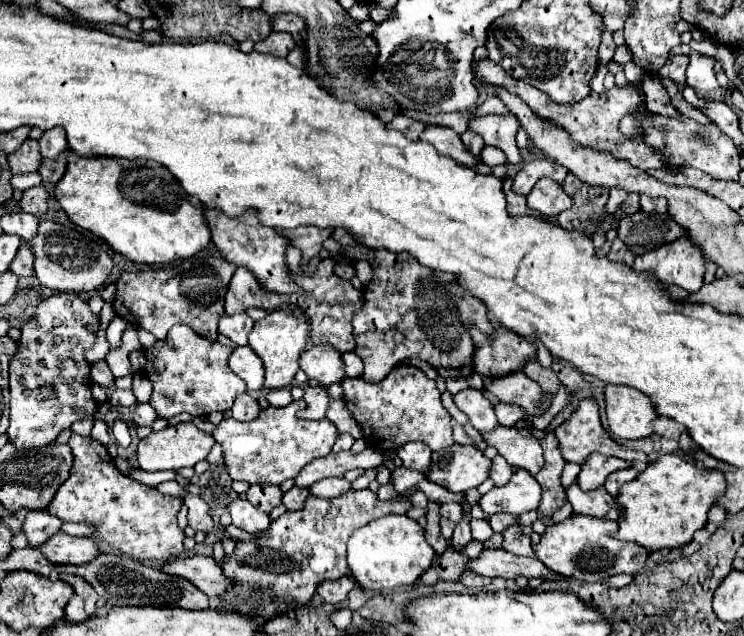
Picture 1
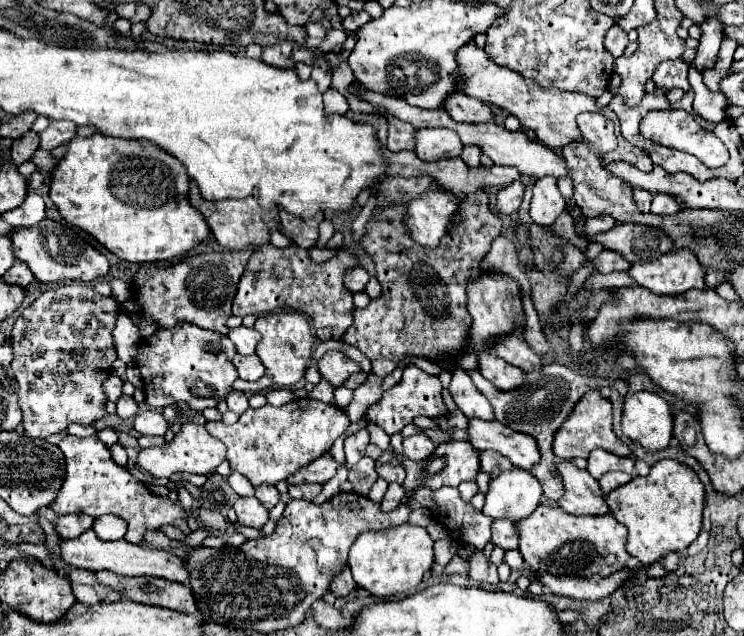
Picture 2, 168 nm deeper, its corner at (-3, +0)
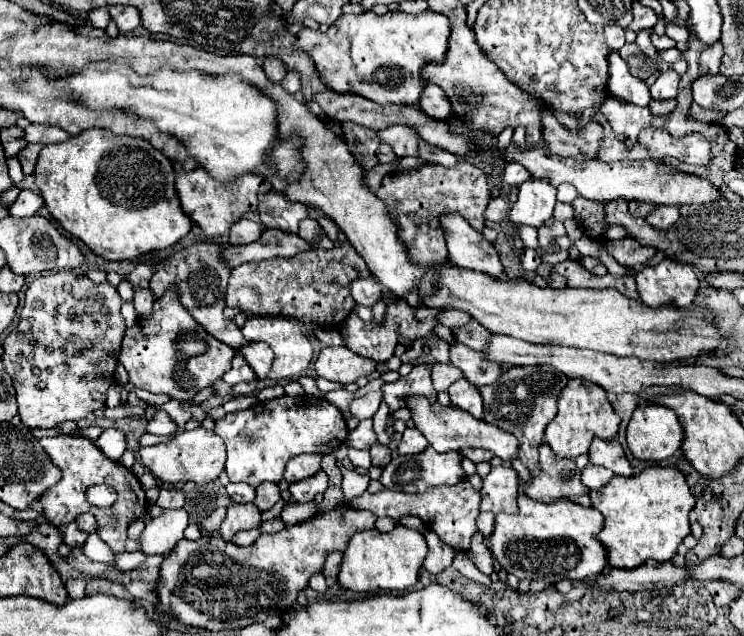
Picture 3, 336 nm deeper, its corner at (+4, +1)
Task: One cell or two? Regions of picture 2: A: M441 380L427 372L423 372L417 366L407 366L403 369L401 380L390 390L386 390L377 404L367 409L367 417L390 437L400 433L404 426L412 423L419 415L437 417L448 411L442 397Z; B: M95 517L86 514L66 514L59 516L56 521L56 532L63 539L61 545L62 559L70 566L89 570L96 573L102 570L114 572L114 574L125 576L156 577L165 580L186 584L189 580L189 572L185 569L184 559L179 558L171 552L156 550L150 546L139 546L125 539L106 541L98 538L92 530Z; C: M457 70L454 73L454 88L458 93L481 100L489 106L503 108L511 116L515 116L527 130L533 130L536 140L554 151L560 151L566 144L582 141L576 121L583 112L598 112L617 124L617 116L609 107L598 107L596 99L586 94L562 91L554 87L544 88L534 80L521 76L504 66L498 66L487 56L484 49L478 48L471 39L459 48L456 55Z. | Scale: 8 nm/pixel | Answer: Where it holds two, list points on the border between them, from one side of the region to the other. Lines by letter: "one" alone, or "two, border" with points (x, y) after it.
A: one
B: two, border (91, 529), (82, 531), (72, 538), (63, 539)
C: one

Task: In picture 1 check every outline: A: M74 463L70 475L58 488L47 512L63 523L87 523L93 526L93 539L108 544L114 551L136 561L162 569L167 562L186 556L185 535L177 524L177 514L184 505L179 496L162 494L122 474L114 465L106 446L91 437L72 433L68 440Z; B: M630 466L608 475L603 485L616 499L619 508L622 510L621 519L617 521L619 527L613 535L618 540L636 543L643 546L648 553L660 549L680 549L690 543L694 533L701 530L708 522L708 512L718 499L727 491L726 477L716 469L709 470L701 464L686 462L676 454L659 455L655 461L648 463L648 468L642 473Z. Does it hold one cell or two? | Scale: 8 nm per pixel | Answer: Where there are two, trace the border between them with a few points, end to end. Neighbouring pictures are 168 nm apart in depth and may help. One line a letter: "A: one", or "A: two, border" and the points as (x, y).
A: one
B: two, border (639, 475), (629, 481), (615, 497)

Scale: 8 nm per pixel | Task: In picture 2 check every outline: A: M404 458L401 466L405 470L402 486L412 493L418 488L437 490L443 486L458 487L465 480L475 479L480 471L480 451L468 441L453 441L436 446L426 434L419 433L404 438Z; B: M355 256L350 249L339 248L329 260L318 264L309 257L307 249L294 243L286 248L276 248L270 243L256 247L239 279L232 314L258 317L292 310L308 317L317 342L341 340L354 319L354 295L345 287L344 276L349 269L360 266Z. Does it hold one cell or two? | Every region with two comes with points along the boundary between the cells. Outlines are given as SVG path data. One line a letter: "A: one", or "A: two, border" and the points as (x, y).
A: two, border (436, 446), (423, 459), (404, 458)
B: one

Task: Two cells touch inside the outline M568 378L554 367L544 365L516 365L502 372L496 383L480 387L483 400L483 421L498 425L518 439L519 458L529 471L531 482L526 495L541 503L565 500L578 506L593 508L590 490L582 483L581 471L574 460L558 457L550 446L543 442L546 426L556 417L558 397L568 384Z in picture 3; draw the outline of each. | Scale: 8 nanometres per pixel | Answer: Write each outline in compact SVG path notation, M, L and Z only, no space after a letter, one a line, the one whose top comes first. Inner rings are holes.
M516 365L503 371L496 383L479 388L483 421L498 425L518 439L520 461L531 476L538 476L541 471L538 449L543 444L546 426L556 417L558 397L568 381L566 375L551 366Z
M543 442L538 452L541 471L538 476L531 477L525 489L526 495L541 503L565 500L593 508L590 490L582 483L581 471L574 460L558 457L546 442Z

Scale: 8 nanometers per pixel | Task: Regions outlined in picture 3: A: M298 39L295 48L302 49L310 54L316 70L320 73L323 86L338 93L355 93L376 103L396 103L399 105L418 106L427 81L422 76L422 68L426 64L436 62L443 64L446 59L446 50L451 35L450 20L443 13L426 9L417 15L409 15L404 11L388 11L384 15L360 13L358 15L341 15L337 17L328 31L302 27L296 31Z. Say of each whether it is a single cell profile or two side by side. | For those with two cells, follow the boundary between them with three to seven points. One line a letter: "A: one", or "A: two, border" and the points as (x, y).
A: one

